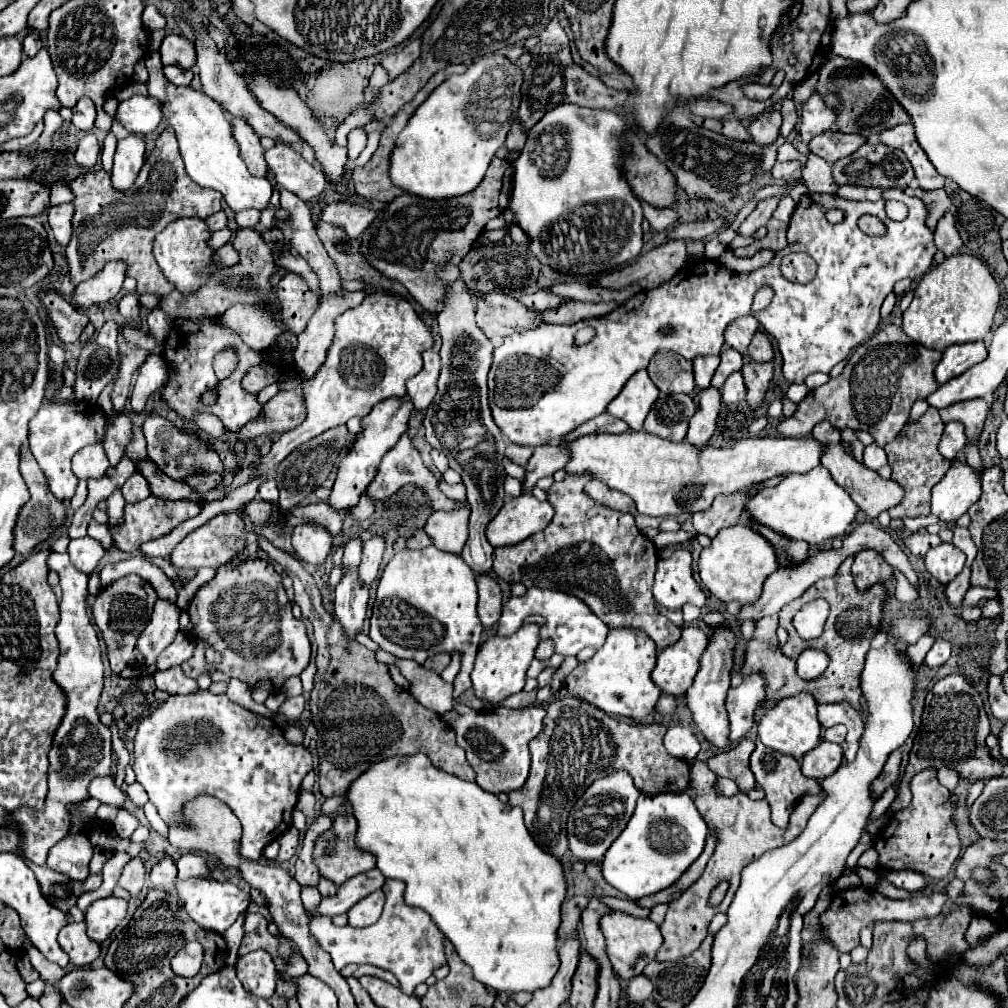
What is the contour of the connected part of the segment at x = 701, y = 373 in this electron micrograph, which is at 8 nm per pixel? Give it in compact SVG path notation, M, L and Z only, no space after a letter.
M714 355L696 357L696 359L692 361L692 365L694 365L696 385L698 385L700 389L706 389L706 387L710 385L712 375L714 375L714 371L718 369L718 363L720 363L720 359L718 359L718 357L714 357Z

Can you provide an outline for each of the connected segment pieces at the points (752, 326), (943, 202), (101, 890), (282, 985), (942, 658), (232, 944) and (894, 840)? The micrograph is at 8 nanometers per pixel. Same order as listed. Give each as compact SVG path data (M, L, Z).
M752 317L738 319L726 331L726 345L736 349L736 351L740 351L740 355L746 355L748 353L748 345L750 345L750 341L752 341L756 331L758 331L756 319L752 319Z
M908 187L904 189L908 195L916 195L920 199L924 199L924 203L928 205L930 209L930 215L928 215L928 227L936 227L940 217L950 209L950 197L946 195L944 189L934 189L934 191L922 191L920 187Z
M114 853L112 859L104 865L104 871L102 871L102 885L94 891L88 891L84 895L80 895L78 899L78 909L82 909L83 912L88 909L88 905L100 897L106 897L106 895L112 895L112 889L116 887L116 879L120 877L120 867L128 861L128 853Z
M288 977L287 979L279 979L276 985L276 993L280 997L292 997L296 995L297 985L294 977Z
M936 639L936 643L932 645L932 649L924 657L924 665L932 667L932 669L934 667L942 667L942 665L948 663L950 653L952 653L952 645L946 639Z
M242 913L236 922L223 934L226 943L228 943L226 967L234 967L234 965L236 965L236 961L238 961L238 949L240 949L240 944L244 937L243 922L244 916Z
M936 769L918 773L912 779L910 789L912 789L910 807L902 809L900 813L894 813L888 827L876 837L874 847L880 853L880 867L888 871L910 869L932 879L944 879L950 875L962 851L958 829L952 821L950 791L938 783Z

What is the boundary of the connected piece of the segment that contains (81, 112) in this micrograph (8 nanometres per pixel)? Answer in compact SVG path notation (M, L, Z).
M82 97L74 107L72 107L72 123L82 129L82 131L90 131L94 127L94 119L96 119L96 109L92 99Z

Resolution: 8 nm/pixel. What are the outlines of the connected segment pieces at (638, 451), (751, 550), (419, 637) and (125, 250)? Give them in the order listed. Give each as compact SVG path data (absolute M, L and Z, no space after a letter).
M592 433L568 441L570 461L564 471L570 475L590 475L606 487L634 499L638 513L668 517L704 511L720 493L736 493L776 475L808 473L820 465L824 445L814 437L750 437L732 447L692 447L688 441L672 443L650 433Z
M734 525L724 531L720 531L712 545L702 549L698 571L700 579L706 585L706 589L722 603L738 601L740 605L754 603L762 595L764 579L778 569L776 553L772 551L772 545L756 531L752 531L746 525Z
M432 545L420 551L404 549L382 571L372 607L370 637L390 655L418 663L424 663L426 657L440 651L460 651L461 668L453 682L453 697L458 701L460 693L472 687L470 674L480 645L482 623L476 613L476 603L476 575L460 555L438 551Z
M166 127L156 141L154 151L146 157L146 163L128 191L112 191L108 183L110 173L102 169L90 169L82 177L70 183L76 199L72 225L74 233L66 247L68 273L74 285L94 277L104 263L112 259L124 259L128 263L128 277L138 281L138 293L156 293L160 297L174 291L158 265L154 265L152 241L154 237L178 217L200 217L206 219L212 213L222 209L220 192L213 189L202 189L198 183L188 179L184 171L178 141L172 127Z

